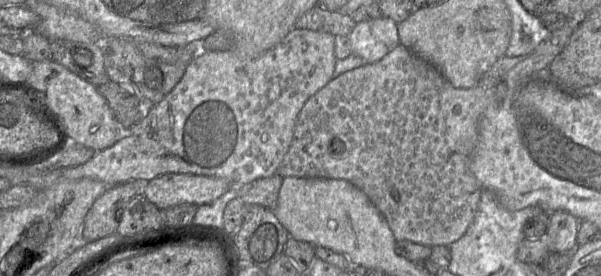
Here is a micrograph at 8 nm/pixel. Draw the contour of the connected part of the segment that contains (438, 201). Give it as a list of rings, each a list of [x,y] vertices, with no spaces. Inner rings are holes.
[[[566,23],[562,28],[551,32],[546,40],[542,41],[530,54],[525,56],[510,57],[504,55],[500,57],[483,74],[476,86],[466,89],[455,88],[435,66],[420,58],[402,44],[398,44],[396,48],[378,62],[365,64],[334,77],[327,85],[318,90],[306,101],[298,114],[290,148],[284,156],[277,173],[282,177],[292,176],[348,180],[361,189],[378,208],[385,217],[397,241],[409,240],[430,247],[436,245],[448,247],[453,242],[459,240],[473,222],[483,192],[481,184],[470,169],[471,155],[478,140],[479,119],[490,107],[498,107],[505,99],[507,93],[510,93],[510,90],[519,89],[520,85],[528,79],[539,74],[544,74],[551,62],[566,46],[575,28],[571,24]]]

